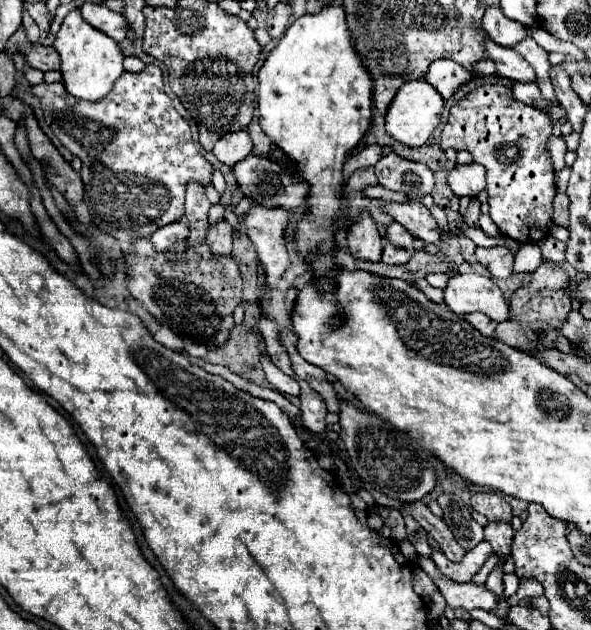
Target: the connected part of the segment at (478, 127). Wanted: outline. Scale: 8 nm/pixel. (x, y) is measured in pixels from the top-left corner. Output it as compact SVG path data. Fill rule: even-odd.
M503 84L481 86L479 90L465 96L451 108L447 126L441 132L441 148L443 150L467 150L475 162L483 164L487 170L487 194L489 194L489 216L499 228L499 232L515 242L539 242L547 236L553 226L553 198L557 194L555 186L555 170L551 156L545 148L551 138L551 120L545 112L525 106L511 98L511 88Z

